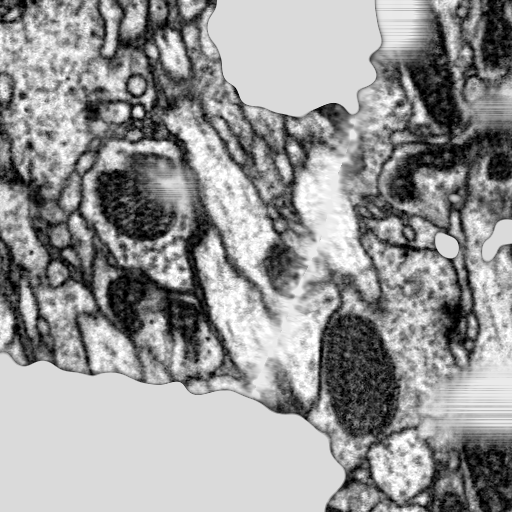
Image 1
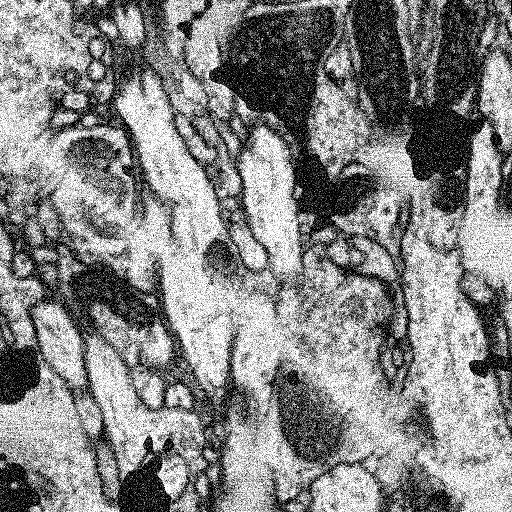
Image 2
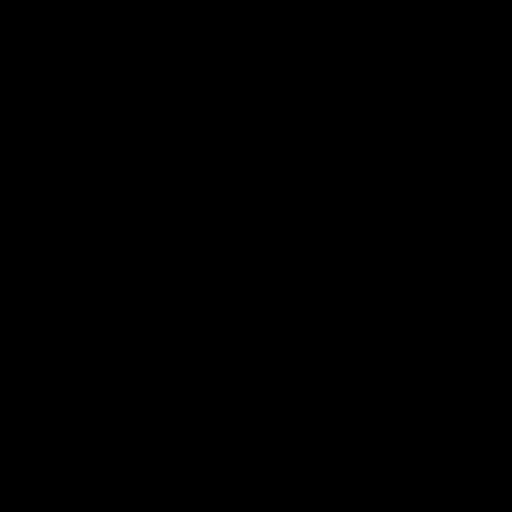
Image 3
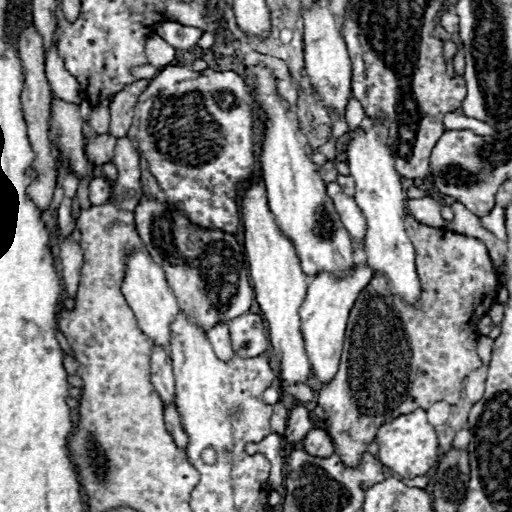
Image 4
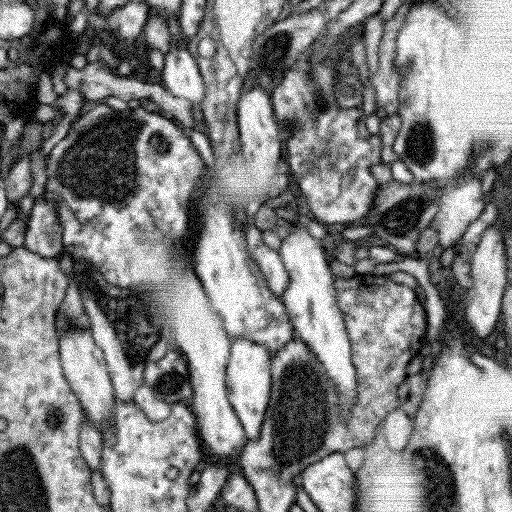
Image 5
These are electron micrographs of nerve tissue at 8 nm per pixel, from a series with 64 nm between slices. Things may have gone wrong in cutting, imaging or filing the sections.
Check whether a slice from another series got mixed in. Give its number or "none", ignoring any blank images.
none

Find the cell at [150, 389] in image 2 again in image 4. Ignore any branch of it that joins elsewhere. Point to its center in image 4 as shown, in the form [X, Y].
[220, 336]

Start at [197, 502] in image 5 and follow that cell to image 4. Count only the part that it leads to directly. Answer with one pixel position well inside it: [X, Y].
[299, 425]

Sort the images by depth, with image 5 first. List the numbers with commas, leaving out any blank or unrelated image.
5, 4, 1, 2

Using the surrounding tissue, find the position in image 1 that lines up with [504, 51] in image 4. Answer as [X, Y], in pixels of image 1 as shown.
[441, 64]

